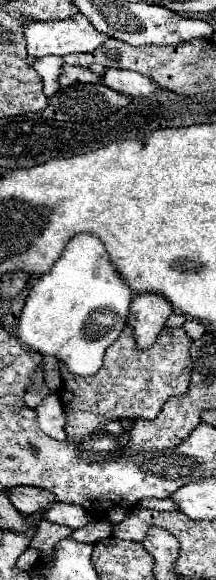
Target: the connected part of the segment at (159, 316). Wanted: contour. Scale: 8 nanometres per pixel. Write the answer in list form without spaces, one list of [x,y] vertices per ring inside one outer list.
[[[141,294],[135,296],[129,308],[129,326],[133,330],[133,338],[137,348],[149,348],[155,344],[157,336],[165,328],[165,320],[173,312],[171,304],[157,294]]]

